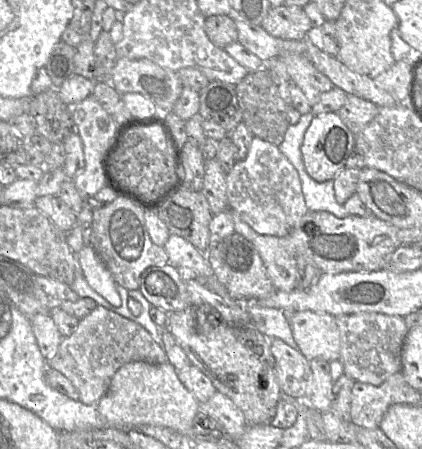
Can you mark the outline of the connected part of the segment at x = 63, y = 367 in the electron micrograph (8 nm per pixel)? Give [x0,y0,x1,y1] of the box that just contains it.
[47,305,167,405]

